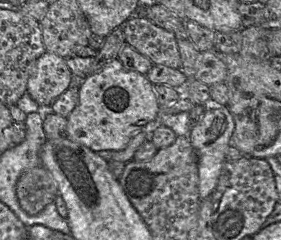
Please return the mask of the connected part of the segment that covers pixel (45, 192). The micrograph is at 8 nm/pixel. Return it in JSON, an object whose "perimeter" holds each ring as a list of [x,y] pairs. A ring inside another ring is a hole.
{"perimeter":[[[43,166],[25,171],[16,184],[19,204],[29,215],[40,213],[58,194],[55,180]]]}

